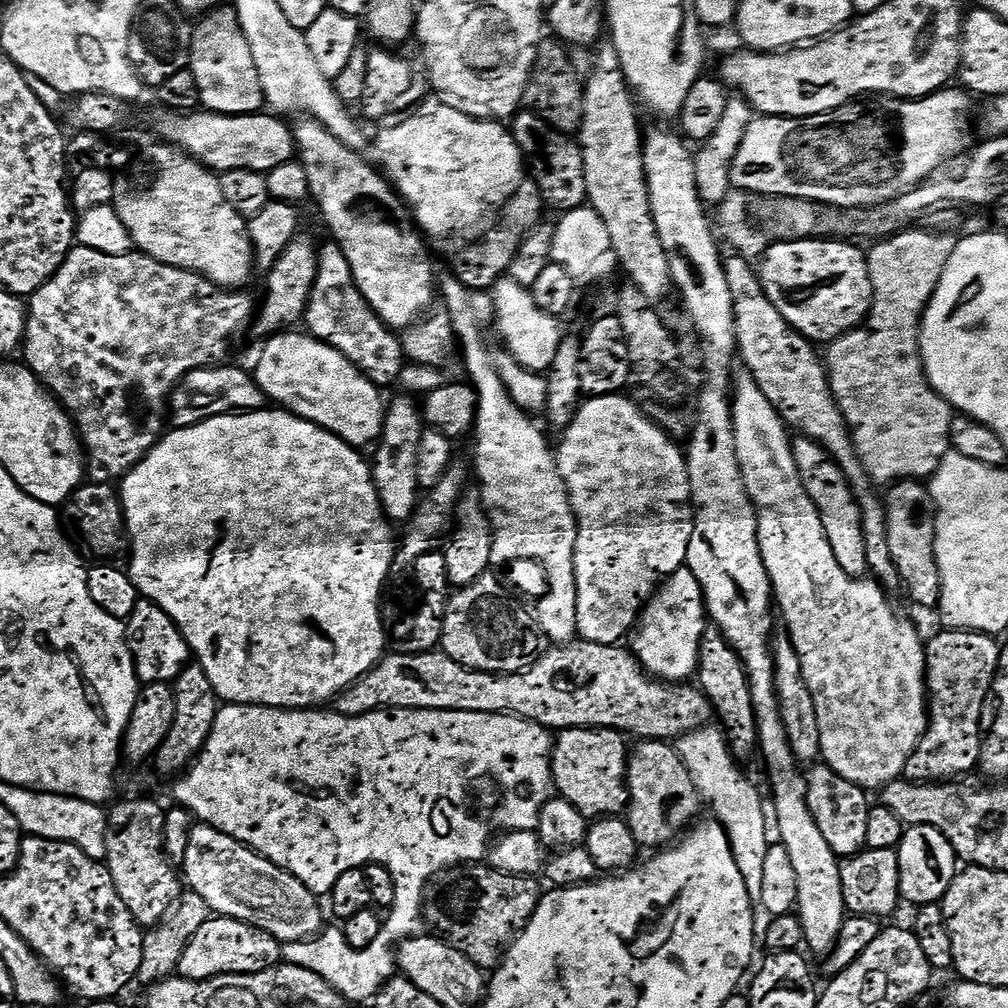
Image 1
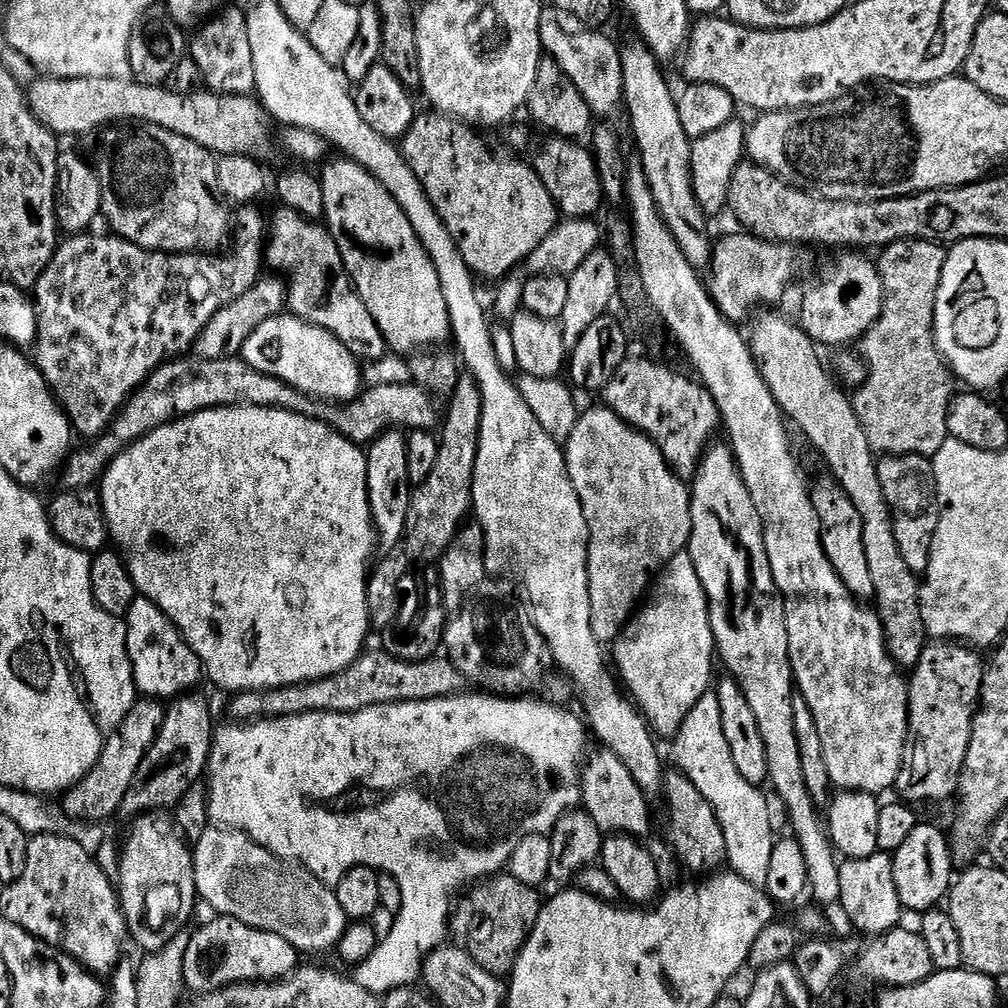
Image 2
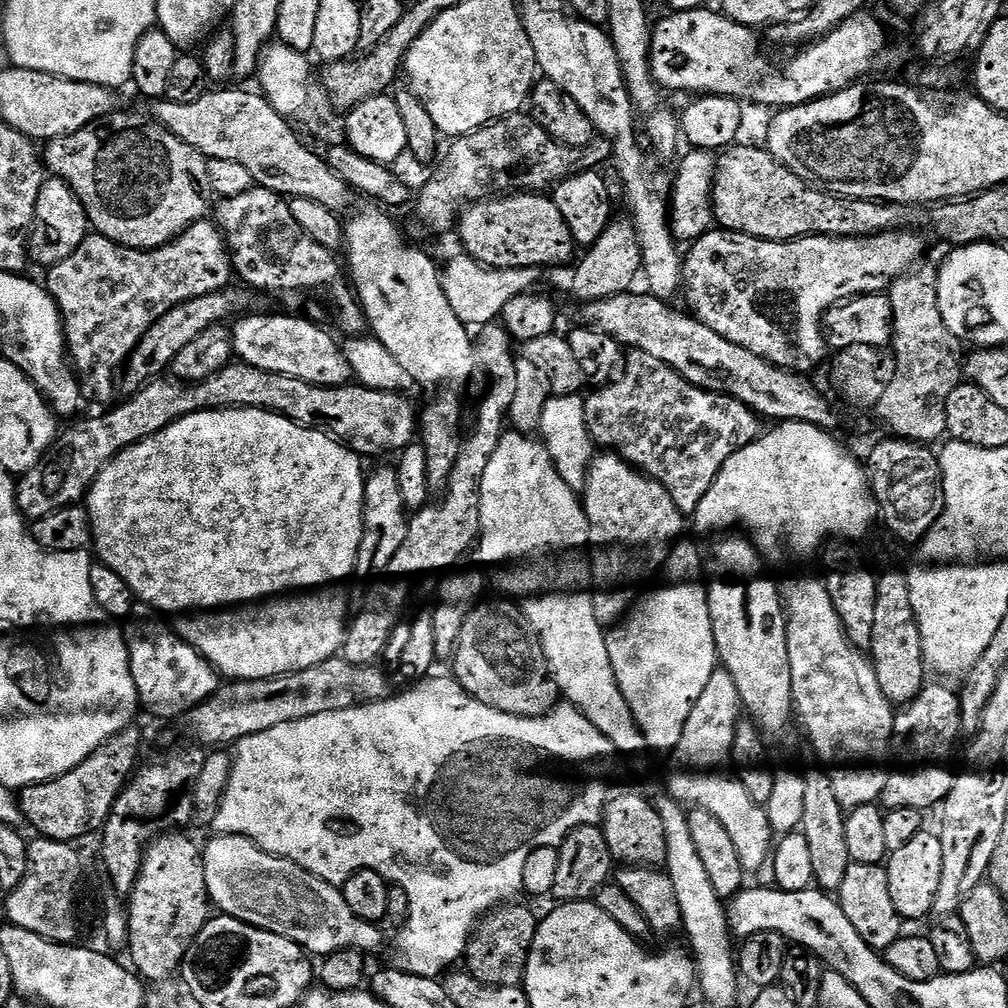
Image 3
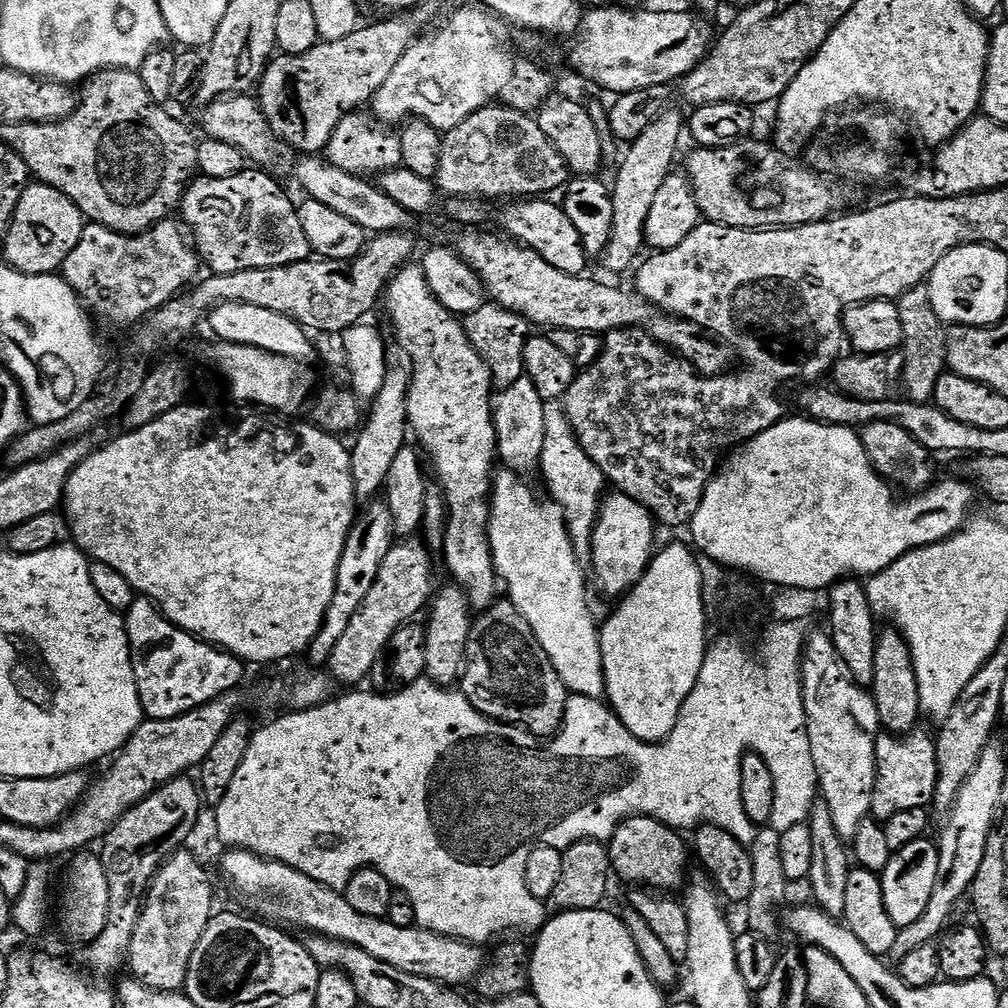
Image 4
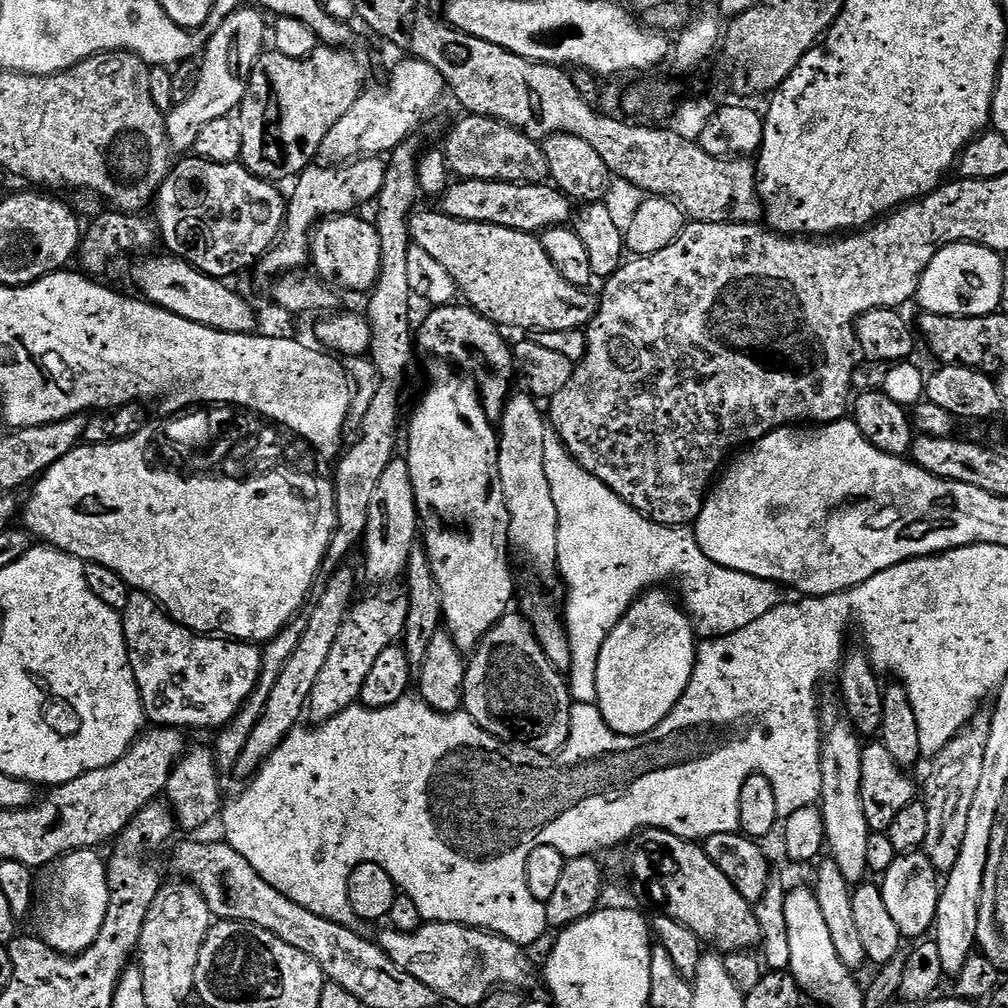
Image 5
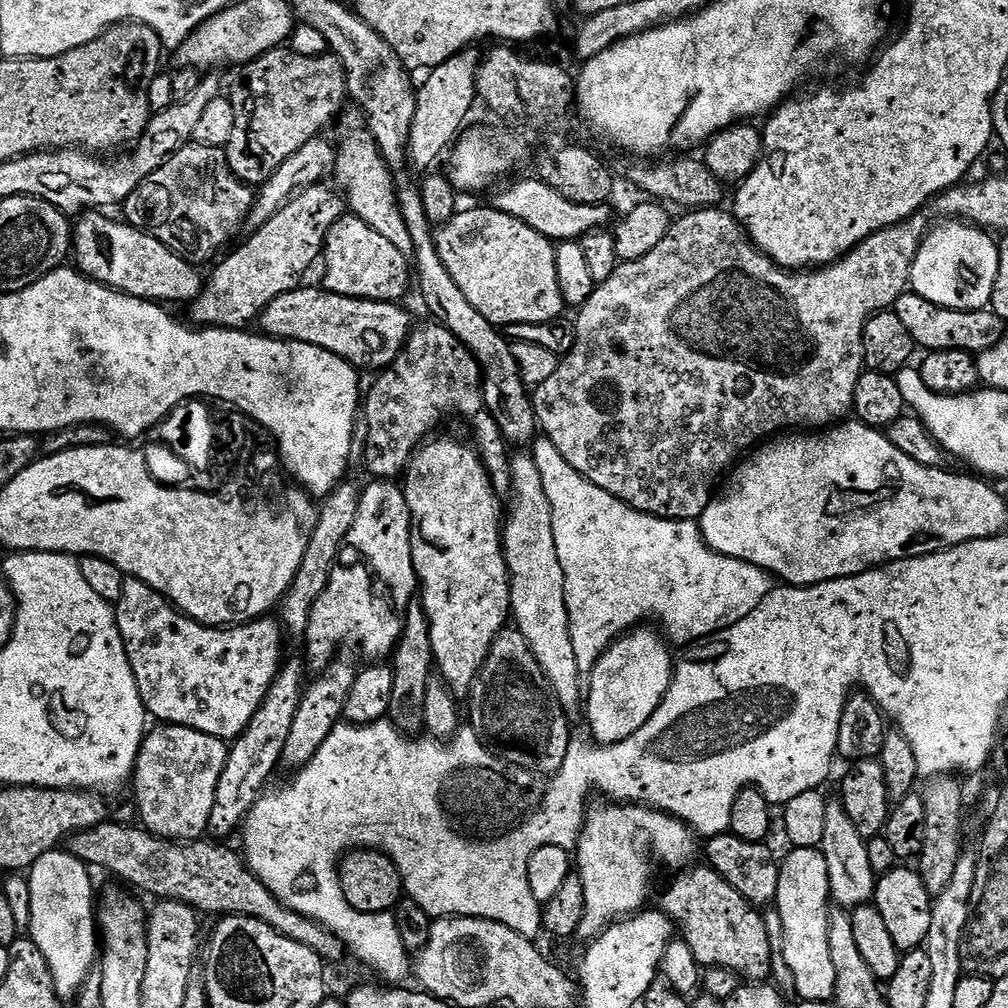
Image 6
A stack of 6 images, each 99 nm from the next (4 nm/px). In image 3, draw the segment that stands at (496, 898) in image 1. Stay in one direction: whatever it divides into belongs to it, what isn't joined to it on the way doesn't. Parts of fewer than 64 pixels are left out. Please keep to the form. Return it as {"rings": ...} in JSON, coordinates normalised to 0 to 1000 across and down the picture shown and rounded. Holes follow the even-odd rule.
{"rings":[[[501,895],[482,906],[464,931],[462,962],[474,974],[486,978],[513,978],[519,973],[534,909],[522,898],[512,896],[516,895]]]}

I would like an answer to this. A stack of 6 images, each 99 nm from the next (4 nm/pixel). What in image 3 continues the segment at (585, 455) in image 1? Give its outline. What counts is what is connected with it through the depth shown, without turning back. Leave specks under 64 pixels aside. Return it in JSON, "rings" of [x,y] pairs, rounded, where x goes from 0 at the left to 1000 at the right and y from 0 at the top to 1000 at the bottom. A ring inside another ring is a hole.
{"rings":[[[599,446],[596,449],[596,452],[595,449],[588,451],[583,459],[583,467],[579,471],[577,499],[583,515],[585,575],[589,580],[587,587],[589,613],[596,621],[607,621],[624,606],[628,598],[627,586],[630,585],[631,579],[637,578],[654,560],[656,563],[662,557],[664,548],[676,535],[675,527],[679,524],[681,512],[673,506],[673,502],[669,502],[665,490],[653,477],[646,476],[635,465],[628,464],[622,456],[618,456],[606,446]]]}

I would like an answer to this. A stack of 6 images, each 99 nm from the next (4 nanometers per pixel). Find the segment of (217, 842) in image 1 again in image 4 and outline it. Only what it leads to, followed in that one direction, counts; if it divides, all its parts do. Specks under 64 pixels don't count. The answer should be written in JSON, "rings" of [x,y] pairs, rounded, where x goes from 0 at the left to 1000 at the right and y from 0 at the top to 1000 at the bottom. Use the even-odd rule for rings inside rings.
{"rings":[[[226,843],[222,849],[222,869],[230,876],[230,881],[247,897],[254,901],[253,908],[278,919],[291,917],[294,921],[303,921],[306,927],[326,929],[329,933],[338,933],[344,937],[371,946],[403,966],[431,972],[438,978],[467,977],[482,959],[481,941],[462,933],[451,933],[448,929],[439,929],[416,919],[400,921],[391,919],[383,911],[367,911],[355,907],[347,895],[334,882],[323,881],[312,875],[295,861],[284,859],[275,853],[263,853],[245,843]]]}

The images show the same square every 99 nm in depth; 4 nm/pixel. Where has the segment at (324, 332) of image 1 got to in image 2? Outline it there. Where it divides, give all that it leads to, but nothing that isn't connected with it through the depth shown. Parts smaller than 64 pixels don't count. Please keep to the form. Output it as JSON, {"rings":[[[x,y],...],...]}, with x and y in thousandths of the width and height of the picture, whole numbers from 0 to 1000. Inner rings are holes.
{"rings":[[[278,204],[268,214],[264,226],[262,257],[271,271],[277,272],[286,284],[285,309],[298,317],[323,327],[335,335],[358,359],[380,357],[387,346],[381,332],[375,327],[375,319],[363,308],[363,300],[349,284],[343,264],[339,260],[339,248],[320,221],[306,218],[292,208]]]}

